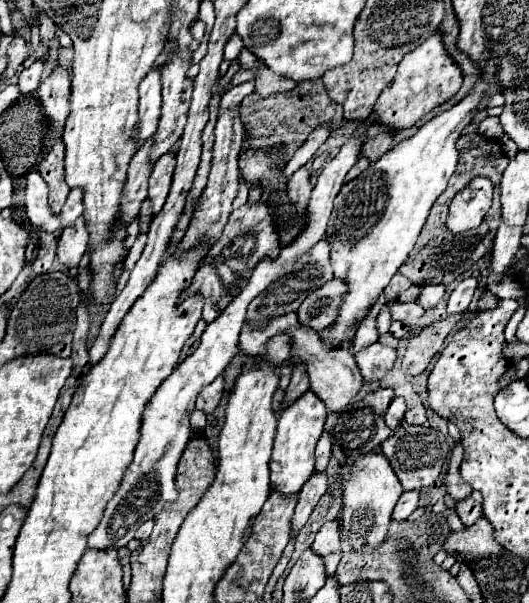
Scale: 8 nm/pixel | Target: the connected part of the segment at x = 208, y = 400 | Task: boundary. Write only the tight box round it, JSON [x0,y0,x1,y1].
[196,376,224,414]

